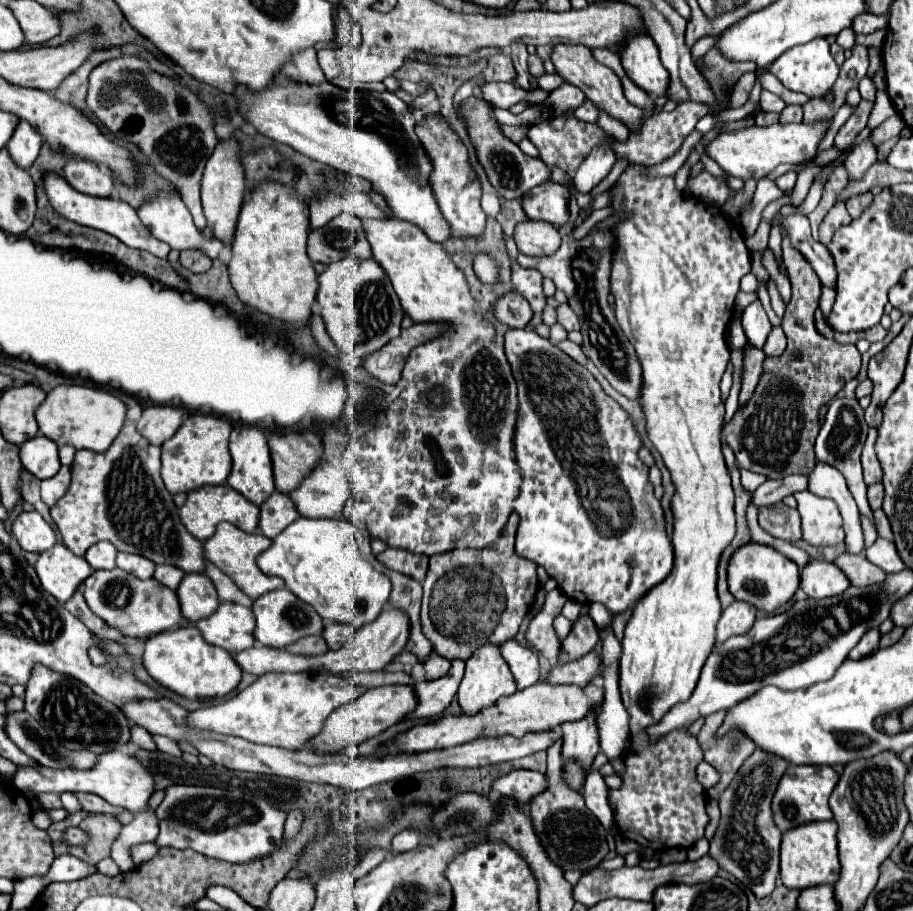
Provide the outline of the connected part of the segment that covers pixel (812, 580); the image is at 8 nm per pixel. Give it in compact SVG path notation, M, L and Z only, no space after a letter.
M813 558L801 570L799 586L809 598L819 600L819 598L829 598L845 592L849 588L849 580L833 562Z

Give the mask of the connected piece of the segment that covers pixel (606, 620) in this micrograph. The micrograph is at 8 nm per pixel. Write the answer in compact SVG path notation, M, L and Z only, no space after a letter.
M591 604L589 606L589 616L591 616L591 620L597 624L597 630L599 632L603 632L603 630L607 630L607 628L611 628L611 612L603 606L603 604Z

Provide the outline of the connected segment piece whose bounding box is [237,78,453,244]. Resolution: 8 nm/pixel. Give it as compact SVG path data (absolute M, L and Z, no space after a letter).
M275 78L267 92L261 94L239 88L237 100L245 118L263 136L287 144L335 170L369 180L371 188L385 198L393 218L417 224L429 240L439 244L453 236L429 184L433 164L415 134L409 106L397 94L387 90L367 92L365 98L365 94L351 94L329 82L309 86L285 80L281 84Z

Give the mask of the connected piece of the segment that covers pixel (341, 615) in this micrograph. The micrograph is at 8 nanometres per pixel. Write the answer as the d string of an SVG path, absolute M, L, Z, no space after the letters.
M297 518L257 556L257 566L263 574L283 578L285 586L313 606L325 622L347 622L353 628L373 622L391 592L389 578L361 556L355 526L347 520Z

